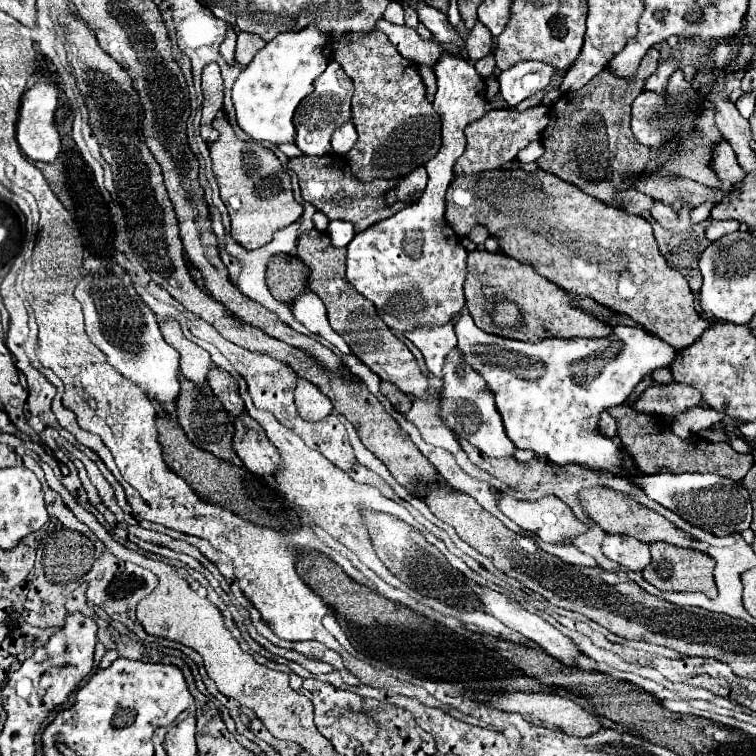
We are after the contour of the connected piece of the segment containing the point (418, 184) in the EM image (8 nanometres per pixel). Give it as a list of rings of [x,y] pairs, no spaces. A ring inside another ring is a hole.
[[[425,166],[418,167],[411,171],[407,177],[401,177],[399,183],[387,191],[387,203],[395,205],[397,201],[407,201],[407,197],[417,201],[423,193],[423,187],[426,187],[427,181],[428,174]]]

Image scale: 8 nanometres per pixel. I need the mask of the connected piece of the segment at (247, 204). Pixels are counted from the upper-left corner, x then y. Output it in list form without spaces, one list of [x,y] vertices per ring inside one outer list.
[[[219,111],[219,115],[215,117],[213,127],[221,135],[219,141],[209,145],[211,161],[213,161],[213,173],[217,177],[221,201],[229,209],[229,197],[235,195],[235,197],[241,199],[241,209],[239,211],[229,209],[231,237],[245,249],[263,247],[271,241],[271,237],[277,229],[283,229],[283,227],[295,223],[301,217],[303,205],[299,205],[293,199],[291,179],[283,171],[283,167],[281,167],[279,159],[273,155],[273,151],[269,151],[263,145],[251,143],[251,141],[241,141],[233,133],[233,127],[229,125],[223,111]]]

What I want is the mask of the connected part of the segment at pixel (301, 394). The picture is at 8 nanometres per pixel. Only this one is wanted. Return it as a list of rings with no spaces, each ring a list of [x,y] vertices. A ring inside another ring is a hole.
[[[307,379],[297,381],[295,405],[297,405],[297,413],[305,421],[321,421],[333,411],[331,401],[313,383],[307,383]]]

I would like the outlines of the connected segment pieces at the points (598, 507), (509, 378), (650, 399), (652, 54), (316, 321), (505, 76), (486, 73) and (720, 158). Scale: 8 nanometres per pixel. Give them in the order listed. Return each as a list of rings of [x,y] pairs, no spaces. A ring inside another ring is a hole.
[[[591,487],[587,491],[583,491],[581,495],[583,499],[583,507],[587,509],[587,515],[591,515],[593,519],[597,519],[597,523],[603,527],[605,533],[611,535],[631,535],[643,543],[655,543],[655,541],[665,541],[671,543],[675,547],[683,547],[689,549],[691,543],[695,541],[689,533],[677,529],[671,521],[667,521],[665,517],[661,517],[659,513],[641,507],[639,503],[635,503],[631,497],[605,489],[605,487]]]
[[[467,311],[457,317],[455,335],[459,339],[457,349],[463,353],[465,365],[473,367],[493,393],[495,407],[503,419],[507,437],[517,449],[529,449],[535,453],[535,457],[561,467],[581,465],[595,471],[633,477],[633,469],[627,465],[627,453],[623,447],[597,433],[599,415],[609,407],[623,405],[623,401],[627,401],[645,375],[653,373],[657,367],[669,367],[671,359],[675,357],[675,349],[671,345],[663,343],[645,329],[623,325],[617,325],[613,333],[603,339],[543,339],[539,343],[515,341],[481,331]]]
[[[669,383],[646,389],[633,407],[653,415],[675,417],[697,405],[701,405],[701,393],[695,387],[685,383]]]
[[[649,49],[633,81],[625,81],[609,71],[601,71],[579,91],[563,93],[563,97],[549,109],[549,125],[541,135],[545,153],[537,161],[539,169],[579,187],[583,193],[605,205],[621,209],[621,201],[615,197],[615,191],[633,189],[631,179],[639,177],[649,163],[651,151],[635,141],[629,119],[631,103],[643,91],[645,79],[657,69],[657,65],[659,51]]]
[[[307,289],[303,295],[299,295],[299,301],[295,301],[291,305],[291,309],[293,309],[295,319],[301,325],[305,325],[309,329],[309,333],[327,339],[331,345],[335,345],[341,351],[341,355],[349,355],[351,353],[349,345],[331,329],[331,325],[327,321],[325,305],[323,305],[323,301],[315,293],[311,293]]]
[[[521,61],[515,67],[499,73],[497,81],[501,85],[501,95],[503,99],[515,107],[527,97],[535,95],[537,91],[543,91],[549,83],[551,77],[557,73],[555,67],[547,63],[535,63],[535,61]]]
[[[487,55],[487,57],[479,59],[479,61],[475,63],[475,69],[477,69],[477,73],[479,73],[481,77],[491,77],[491,73],[493,73],[493,57]]]
[[[721,139],[715,145],[715,149],[711,153],[711,167],[713,167],[715,175],[721,179],[721,183],[729,185],[729,187],[737,187],[745,177],[745,171],[739,167],[733,147],[725,139]]]

